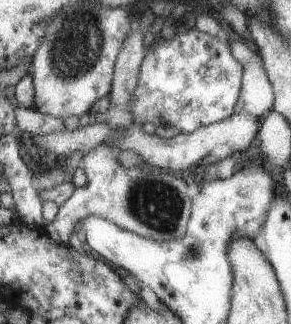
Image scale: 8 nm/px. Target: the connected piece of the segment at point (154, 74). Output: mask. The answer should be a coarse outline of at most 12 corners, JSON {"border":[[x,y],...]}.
{"border":[[196,28],[146,50],[139,126],[190,133],[229,118],[245,64]]}

